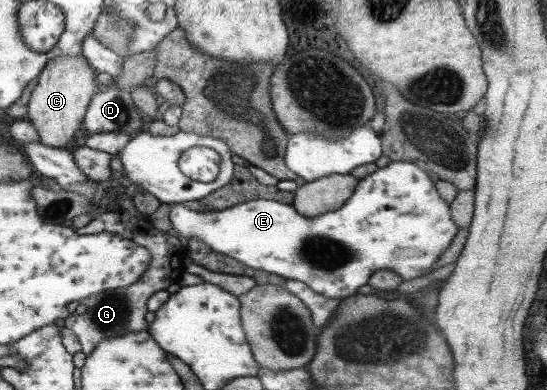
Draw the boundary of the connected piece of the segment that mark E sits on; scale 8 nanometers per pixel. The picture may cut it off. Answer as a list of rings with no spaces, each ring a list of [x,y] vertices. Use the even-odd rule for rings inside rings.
[[[390,162],[390,164],[384,166],[384,168],[378,168],[378,170],[370,170],[364,173],[364,178],[358,182],[350,198],[348,198],[339,209],[323,212],[321,215],[313,216],[312,218],[299,215],[292,205],[280,204],[278,201],[274,200],[256,199],[246,201],[242,204],[236,204],[230,208],[219,209],[218,212],[198,212],[187,208],[187,206],[181,203],[170,203],[168,220],[171,227],[187,240],[190,237],[201,240],[206,246],[214,250],[214,252],[240,262],[242,267],[254,268],[254,270],[261,270],[268,272],[268,274],[276,274],[276,276],[281,276],[288,280],[298,280],[298,282],[302,282],[310,288],[312,292],[316,292],[319,295],[321,294],[326,298],[345,298],[358,294],[356,290],[363,284],[366,284],[370,274],[376,272],[376,270],[392,270],[392,272],[396,272],[402,280],[410,280],[410,278],[416,278],[416,276],[423,276],[423,274],[431,270],[432,264],[434,264],[434,262],[440,258],[440,254],[448,248],[450,240],[456,236],[457,231],[449,213],[449,203],[442,200],[442,197],[437,193],[435,184],[430,182],[428,173],[420,170],[415,164],[408,164],[408,162]]]

